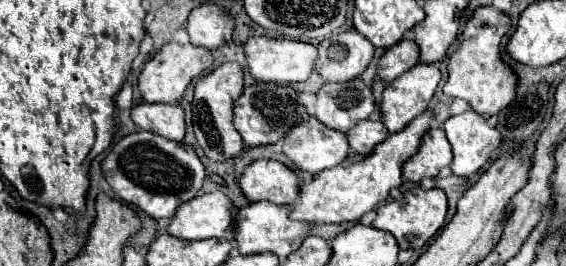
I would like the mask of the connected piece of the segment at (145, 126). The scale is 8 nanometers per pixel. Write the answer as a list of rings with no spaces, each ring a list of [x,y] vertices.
[[[138,104],[132,108],[132,122],[138,130],[148,130],[174,142],[184,140],[184,110],[178,104]]]

